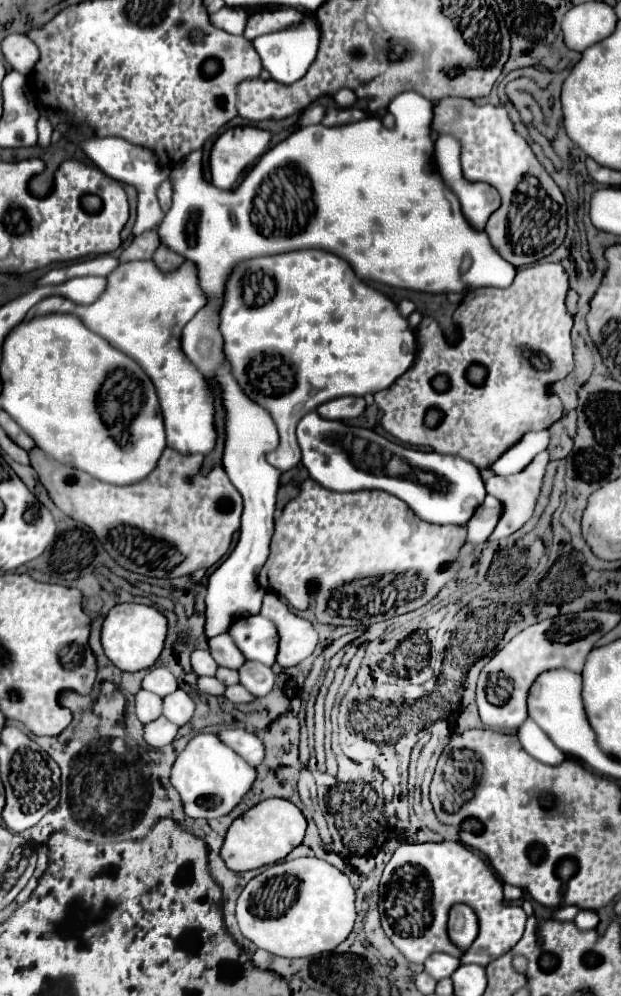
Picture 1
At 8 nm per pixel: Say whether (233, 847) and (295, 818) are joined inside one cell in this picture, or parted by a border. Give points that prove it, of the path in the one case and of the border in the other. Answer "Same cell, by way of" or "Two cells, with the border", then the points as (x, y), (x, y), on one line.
Same cell, by way of (263, 823)

